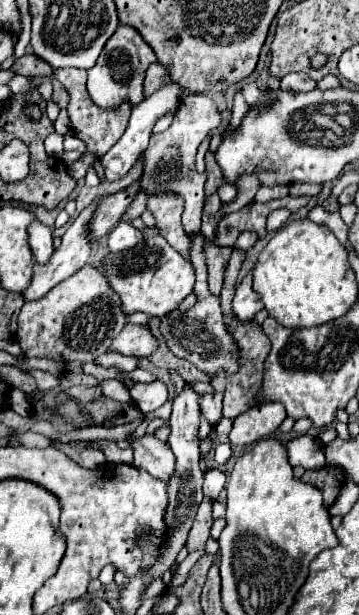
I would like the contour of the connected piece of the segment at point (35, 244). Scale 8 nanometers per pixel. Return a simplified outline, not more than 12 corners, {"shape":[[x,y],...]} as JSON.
{"shape":[[41,221],[29,227],[35,261],[45,265],[55,251],[51,229]]}

